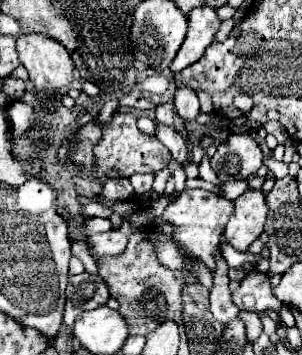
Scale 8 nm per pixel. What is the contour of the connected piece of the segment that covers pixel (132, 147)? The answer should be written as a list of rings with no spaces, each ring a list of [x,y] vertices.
[[[120,112],[120,114],[112,116],[112,122],[106,128],[102,128],[104,138],[96,146],[98,166],[96,166],[96,170],[92,174],[92,178],[94,176],[98,176],[98,178],[104,178],[104,176],[108,176],[108,178],[118,178],[118,176],[120,178],[128,178],[128,176],[132,176],[136,172],[150,172],[150,174],[154,174],[154,172],[158,172],[158,170],[162,170],[162,168],[166,168],[170,164],[172,156],[168,154],[168,148],[164,148],[158,142],[156,136],[144,134],[136,126],[136,122],[138,122],[136,114]]]

